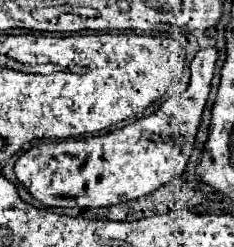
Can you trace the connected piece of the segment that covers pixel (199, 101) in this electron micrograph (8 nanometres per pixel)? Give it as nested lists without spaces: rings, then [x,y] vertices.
[[[208,47],[190,63],[190,85],[178,97],[170,97],[160,109],[118,131],[88,139],[40,143],[26,151],[16,163],[16,177],[34,199],[48,207],[108,207],[152,193],[182,175],[194,151],[196,131],[210,95],[210,83],[218,49]]]

